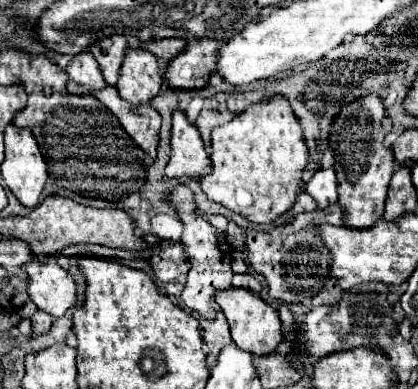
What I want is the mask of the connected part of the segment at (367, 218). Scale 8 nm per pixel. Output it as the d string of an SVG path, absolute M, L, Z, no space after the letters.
M365 94L343 106L333 118L329 146L335 154L335 172L339 182L339 204L345 208L345 224L351 228L369 228L383 216L389 180L395 172L393 148L385 146L385 106L375 94Z

